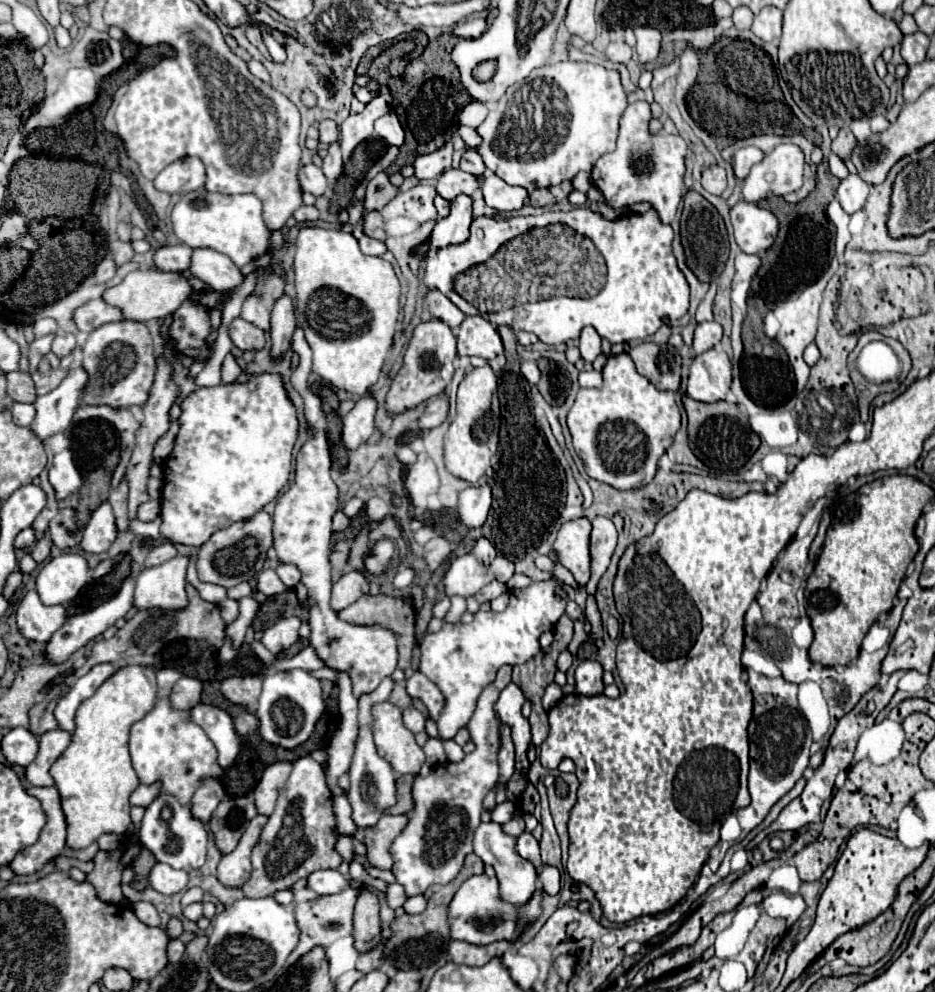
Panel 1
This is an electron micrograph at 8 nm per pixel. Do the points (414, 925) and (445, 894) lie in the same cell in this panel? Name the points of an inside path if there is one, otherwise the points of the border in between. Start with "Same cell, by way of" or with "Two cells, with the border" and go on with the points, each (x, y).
Same cell, by way of (421, 917)

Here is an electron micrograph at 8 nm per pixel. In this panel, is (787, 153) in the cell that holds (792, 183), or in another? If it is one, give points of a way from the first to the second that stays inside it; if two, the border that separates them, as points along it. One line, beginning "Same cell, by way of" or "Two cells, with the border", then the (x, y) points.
Same cell, by way of (794, 167)

